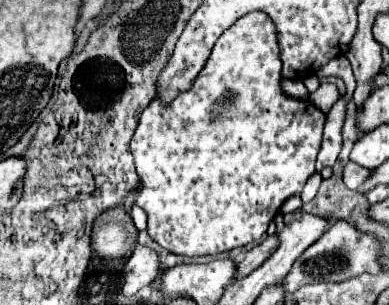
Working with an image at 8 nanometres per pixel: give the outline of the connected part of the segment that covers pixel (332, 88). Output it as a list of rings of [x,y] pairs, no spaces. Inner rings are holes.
[[[323,83],[308,96],[308,101],[318,107],[324,114],[327,114],[339,97],[339,90],[334,84]]]

